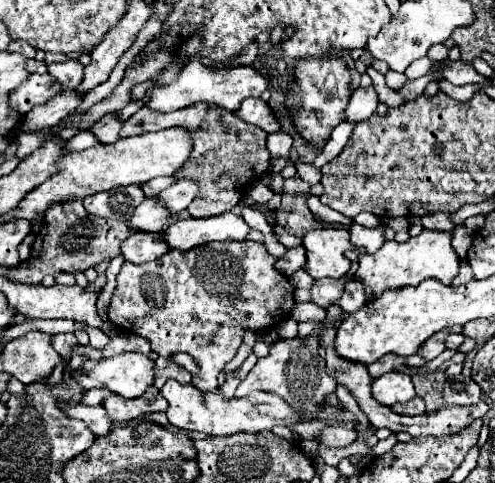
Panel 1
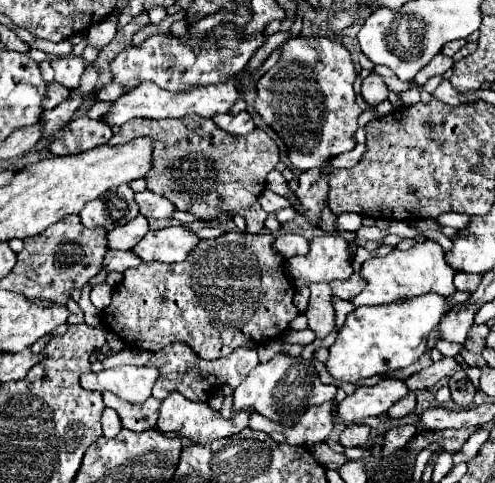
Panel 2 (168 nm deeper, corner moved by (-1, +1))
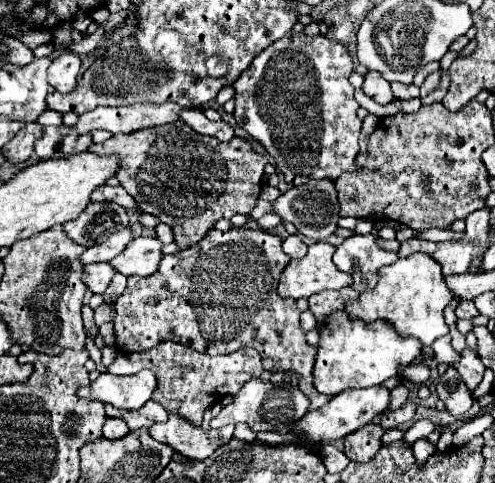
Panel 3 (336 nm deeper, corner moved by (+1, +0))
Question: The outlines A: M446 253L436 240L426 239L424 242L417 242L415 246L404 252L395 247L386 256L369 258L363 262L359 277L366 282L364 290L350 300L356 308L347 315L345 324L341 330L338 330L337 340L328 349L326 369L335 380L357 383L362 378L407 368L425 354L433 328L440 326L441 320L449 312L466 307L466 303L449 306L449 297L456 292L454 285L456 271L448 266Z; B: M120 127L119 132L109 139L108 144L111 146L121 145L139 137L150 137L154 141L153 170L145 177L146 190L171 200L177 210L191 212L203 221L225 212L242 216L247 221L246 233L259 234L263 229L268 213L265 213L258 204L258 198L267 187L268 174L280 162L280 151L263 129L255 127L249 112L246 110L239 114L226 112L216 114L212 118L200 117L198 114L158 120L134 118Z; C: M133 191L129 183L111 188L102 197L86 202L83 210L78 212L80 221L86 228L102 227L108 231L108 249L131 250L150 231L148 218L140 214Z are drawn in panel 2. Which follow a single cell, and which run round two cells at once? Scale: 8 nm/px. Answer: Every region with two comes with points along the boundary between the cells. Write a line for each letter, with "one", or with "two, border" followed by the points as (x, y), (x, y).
A: two, border (448, 297), (436, 292), (425, 292), (385, 304), (356, 307)
B: two, border (212, 118), (220, 128), (229, 133), (245, 134), (256, 128)
C: two, border (139, 214), (123, 224), (108, 231)

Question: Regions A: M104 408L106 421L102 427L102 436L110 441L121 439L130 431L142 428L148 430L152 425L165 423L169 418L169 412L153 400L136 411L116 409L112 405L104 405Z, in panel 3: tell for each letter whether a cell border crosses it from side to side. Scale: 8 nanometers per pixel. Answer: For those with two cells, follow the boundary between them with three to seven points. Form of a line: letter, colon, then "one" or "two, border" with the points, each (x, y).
A: two, border (106, 417), (120, 418), (130, 430)

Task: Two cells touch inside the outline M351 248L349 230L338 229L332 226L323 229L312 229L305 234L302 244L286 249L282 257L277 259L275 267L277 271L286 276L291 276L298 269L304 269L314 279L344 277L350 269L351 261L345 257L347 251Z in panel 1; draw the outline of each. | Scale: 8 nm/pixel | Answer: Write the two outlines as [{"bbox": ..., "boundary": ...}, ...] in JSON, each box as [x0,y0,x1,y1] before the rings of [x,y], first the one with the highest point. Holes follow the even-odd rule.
[{"bbox":[302,226,351,279],"boundary":[[[332,226],[312,229],[302,239],[306,263],[302,269],[314,279],[344,277],[351,261],[345,257],[351,248],[349,230]]]},{"bbox":[275,244,306,276],"boundary":[[[299,244],[298,246],[287,248],[284,255],[277,259],[275,267],[282,274],[291,276],[298,269],[301,269],[302,265],[306,263],[305,260],[305,247]]]}]

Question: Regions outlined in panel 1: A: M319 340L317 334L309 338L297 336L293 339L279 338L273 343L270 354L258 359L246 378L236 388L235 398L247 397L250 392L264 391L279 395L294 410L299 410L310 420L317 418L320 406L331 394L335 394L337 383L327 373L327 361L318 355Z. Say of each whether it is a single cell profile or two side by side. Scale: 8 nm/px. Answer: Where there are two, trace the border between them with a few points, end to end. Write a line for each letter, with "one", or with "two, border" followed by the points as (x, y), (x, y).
A: one

